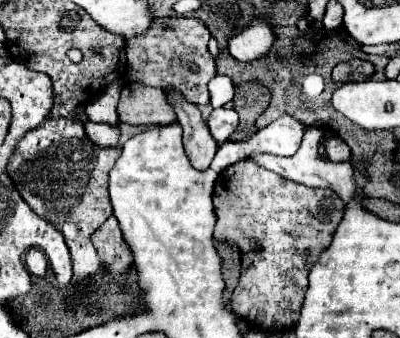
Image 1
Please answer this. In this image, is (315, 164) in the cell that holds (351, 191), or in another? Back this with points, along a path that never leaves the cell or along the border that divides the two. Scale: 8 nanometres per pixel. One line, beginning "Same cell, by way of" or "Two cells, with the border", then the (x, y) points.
Same cell, by way of (332, 176)

